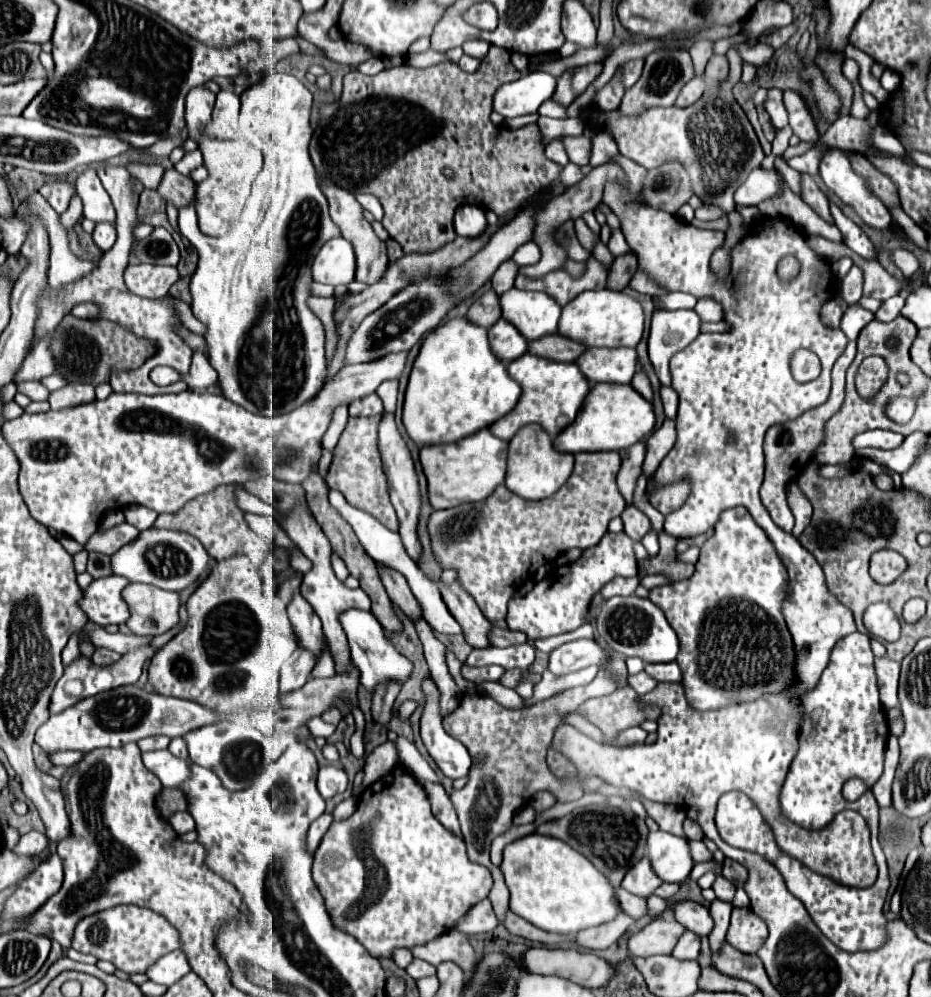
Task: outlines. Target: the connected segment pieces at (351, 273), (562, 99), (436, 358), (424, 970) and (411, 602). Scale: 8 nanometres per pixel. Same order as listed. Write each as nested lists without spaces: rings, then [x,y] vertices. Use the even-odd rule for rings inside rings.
[[[343,237],[327,241],[313,259],[311,275],[313,281],[317,283],[327,283],[327,285],[351,283],[355,279],[353,245]]]
[[[571,67],[571,69],[567,69],[557,81],[557,91],[555,91],[555,99],[559,101],[559,103],[563,103],[563,105],[571,105],[571,101],[575,99],[575,95],[573,95],[573,91],[571,91],[571,71],[575,71],[575,67]]]
[[[451,319],[431,331],[421,345],[405,391],[403,425],[419,447],[453,443],[507,415],[519,397],[521,387],[489,349],[487,329],[465,319]]]
[[[415,959],[409,967],[407,967],[407,973],[417,981],[417,979],[423,979],[423,977],[429,977],[429,975],[435,975],[435,967],[429,965],[427,961],[421,961],[421,959]]]
[[[375,563],[379,577],[385,585],[385,591],[389,595],[389,599],[401,607],[405,611],[405,615],[409,615],[411,619],[421,617],[421,609],[419,603],[415,601],[411,589],[407,587],[407,579],[403,579],[403,575],[399,575],[399,571],[391,571],[391,567],[383,567],[383,563]]]

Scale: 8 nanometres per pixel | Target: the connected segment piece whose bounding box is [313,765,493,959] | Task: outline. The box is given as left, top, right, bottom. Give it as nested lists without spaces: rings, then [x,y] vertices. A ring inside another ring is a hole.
[[[401,765],[361,793],[357,809],[349,819],[331,823],[315,851],[313,881],[325,899],[335,927],[355,937],[377,959],[391,959],[399,947],[413,949],[447,933],[471,905],[489,895],[493,883],[487,867],[467,859],[463,839],[455,837],[433,817],[425,789]]]

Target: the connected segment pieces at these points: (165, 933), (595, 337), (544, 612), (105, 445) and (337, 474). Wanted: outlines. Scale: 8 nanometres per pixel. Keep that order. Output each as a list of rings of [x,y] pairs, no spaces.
[[[117,905],[113,909],[85,917],[79,921],[73,935],[73,949],[109,961],[125,973],[147,971],[147,967],[153,965],[161,955],[179,949],[179,945],[179,933],[175,927],[171,927],[171,923],[167,923],[165,917],[135,905]]]
[[[583,291],[561,311],[559,333],[585,347],[637,347],[643,335],[643,309],[625,291]]]
[[[621,531],[603,535],[603,539],[583,551],[581,559],[553,569],[543,581],[535,583],[535,587],[525,597],[513,597],[507,607],[507,627],[511,631],[523,631],[531,641],[553,637],[559,633],[567,633],[585,623],[585,613],[593,595],[615,577],[635,577],[637,575],[637,559],[633,551],[633,539]]]
[[[403,351],[403,353],[395,353],[395,355],[385,355],[383,359],[377,359],[375,363],[347,365],[331,383],[327,383],[321,389],[321,393],[313,401],[303,403],[301,407],[297,407],[291,413],[275,415],[275,417],[263,417],[263,415],[249,413],[247,409],[231,403],[223,395],[197,393],[197,391],[189,391],[189,389],[183,391],[183,393],[175,393],[175,395],[151,395],[151,397],[149,395],[135,395],[135,393],[111,393],[105,401],[93,401],[93,403],[85,403],[85,405],[77,405],[77,407],[67,407],[67,409],[61,409],[61,411],[47,411],[47,413],[37,413],[37,415],[23,413],[17,419],[5,421],[3,427],[1,427],[1,433],[3,433],[5,441],[9,443],[9,447],[13,449],[13,453],[19,459],[19,467],[21,467],[19,469],[19,479],[17,479],[19,493],[23,495],[23,501],[29,507],[29,513],[33,515],[33,519],[37,519],[45,527],[51,527],[51,529],[55,529],[59,533],[69,535],[77,543],[85,545],[87,539],[97,531],[99,515],[103,515],[103,511],[115,509],[115,505],[117,507],[125,507],[125,505],[131,505],[131,503],[139,503],[139,505],[151,507],[157,513],[175,513],[187,501],[191,501],[191,499],[195,499],[195,497],[199,497],[203,493],[209,493],[209,491],[213,491],[219,485],[231,485],[231,483],[241,485],[245,481],[253,481],[253,479],[259,479],[259,477],[265,477],[265,475],[275,475],[275,469],[277,469],[277,479],[279,481],[285,481],[285,483],[303,483],[303,479],[311,473],[313,465],[317,465],[319,459],[321,459],[321,439],[323,439],[323,435],[325,435],[325,431],[327,431],[327,427],[331,423],[331,417],[333,417],[335,407],[341,405],[343,401],[355,401],[355,399],[359,399],[363,395],[373,393],[387,379],[401,377],[401,373],[405,369],[405,363],[407,363],[407,355],[409,355],[409,351]]]
[[[381,415],[375,417],[361,417],[361,419],[349,419],[335,451],[333,451],[333,461],[329,465],[329,471],[325,475],[325,483],[329,489],[337,489],[343,493],[347,503],[361,511],[369,511],[375,519],[379,519],[385,527],[397,531],[399,521],[395,515],[395,509],[389,501],[389,491],[387,491],[387,479],[381,467],[381,457],[377,449],[377,425],[381,421]]]

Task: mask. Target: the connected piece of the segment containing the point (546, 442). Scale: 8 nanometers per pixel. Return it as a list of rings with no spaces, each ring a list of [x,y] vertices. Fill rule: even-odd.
[[[527,425],[517,431],[507,447],[507,479],[505,485],[523,499],[545,499],[553,495],[571,475],[573,455],[559,453],[551,445],[551,437],[537,425]]]

